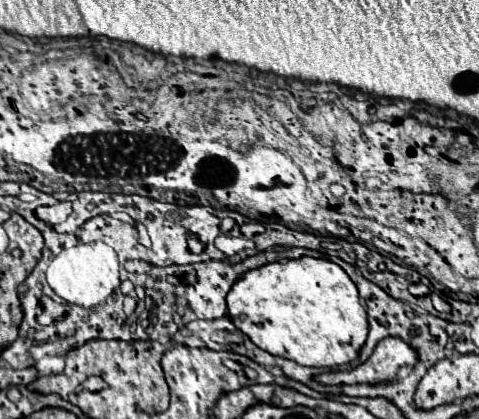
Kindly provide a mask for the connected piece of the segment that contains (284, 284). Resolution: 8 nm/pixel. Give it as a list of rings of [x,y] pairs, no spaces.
[[[299,257],[273,261],[243,273],[227,293],[227,315],[233,325],[245,333],[257,347],[309,367],[337,367],[357,359],[367,339],[367,313],[359,303],[359,293],[349,275],[329,259]]]

